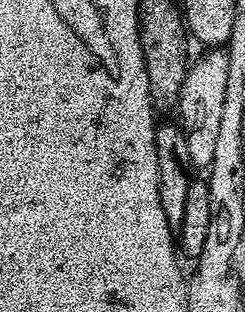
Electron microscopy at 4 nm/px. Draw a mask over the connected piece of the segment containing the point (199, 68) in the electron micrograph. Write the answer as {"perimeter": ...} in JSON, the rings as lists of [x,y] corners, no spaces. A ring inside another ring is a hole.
{"perimeter":[[[209,49],[201,60],[194,62],[189,68],[181,90],[180,126],[183,128],[186,141],[188,162],[197,167],[212,168],[215,157],[215,144],[219,141],[219,125],[223,121],[223,105],[225,90],[229,76],[229,57],[224,50]]]}

